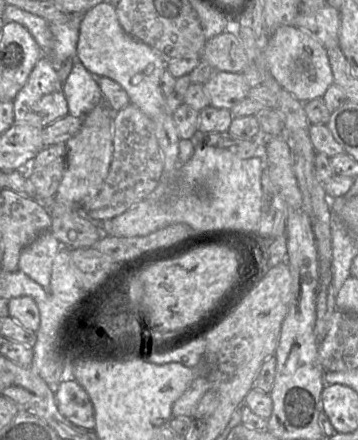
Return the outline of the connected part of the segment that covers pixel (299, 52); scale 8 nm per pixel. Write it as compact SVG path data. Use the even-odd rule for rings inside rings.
M281 26L271 32L265 58L271 77L303 103L322 98L334 83L326 48L299 27Z

